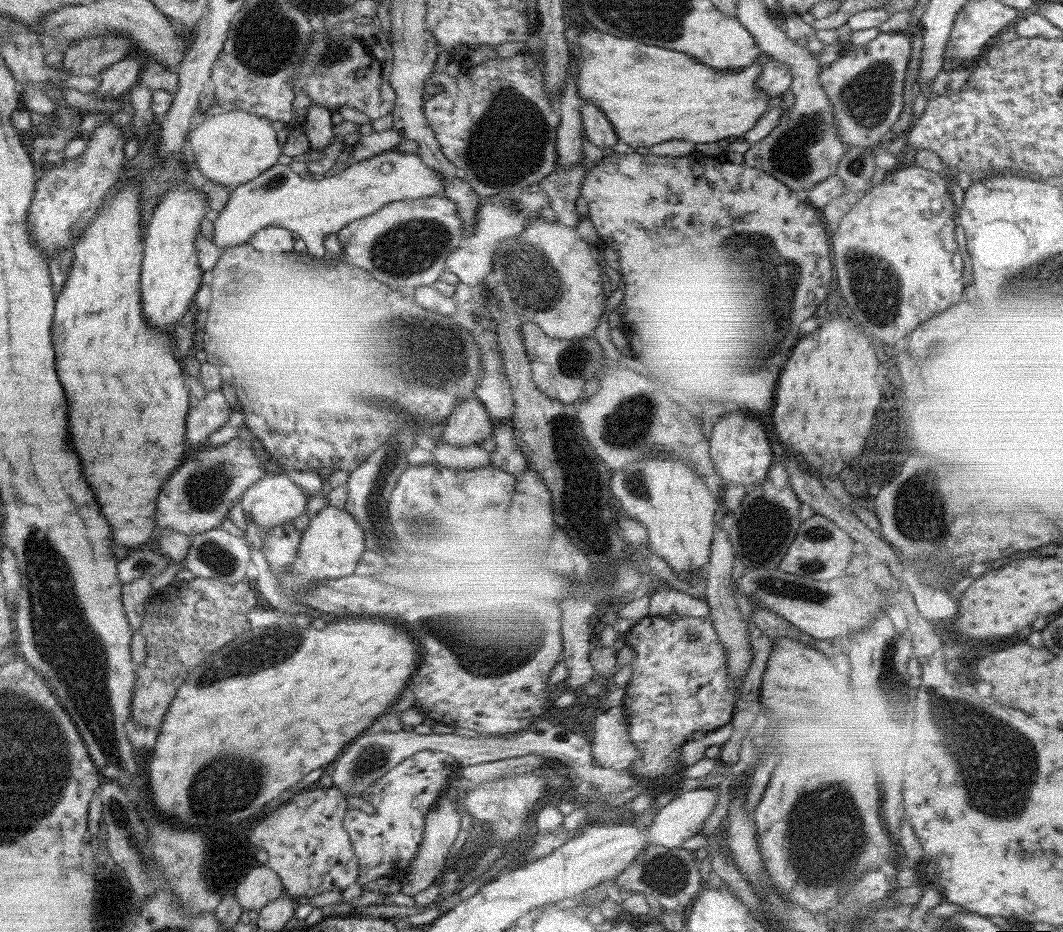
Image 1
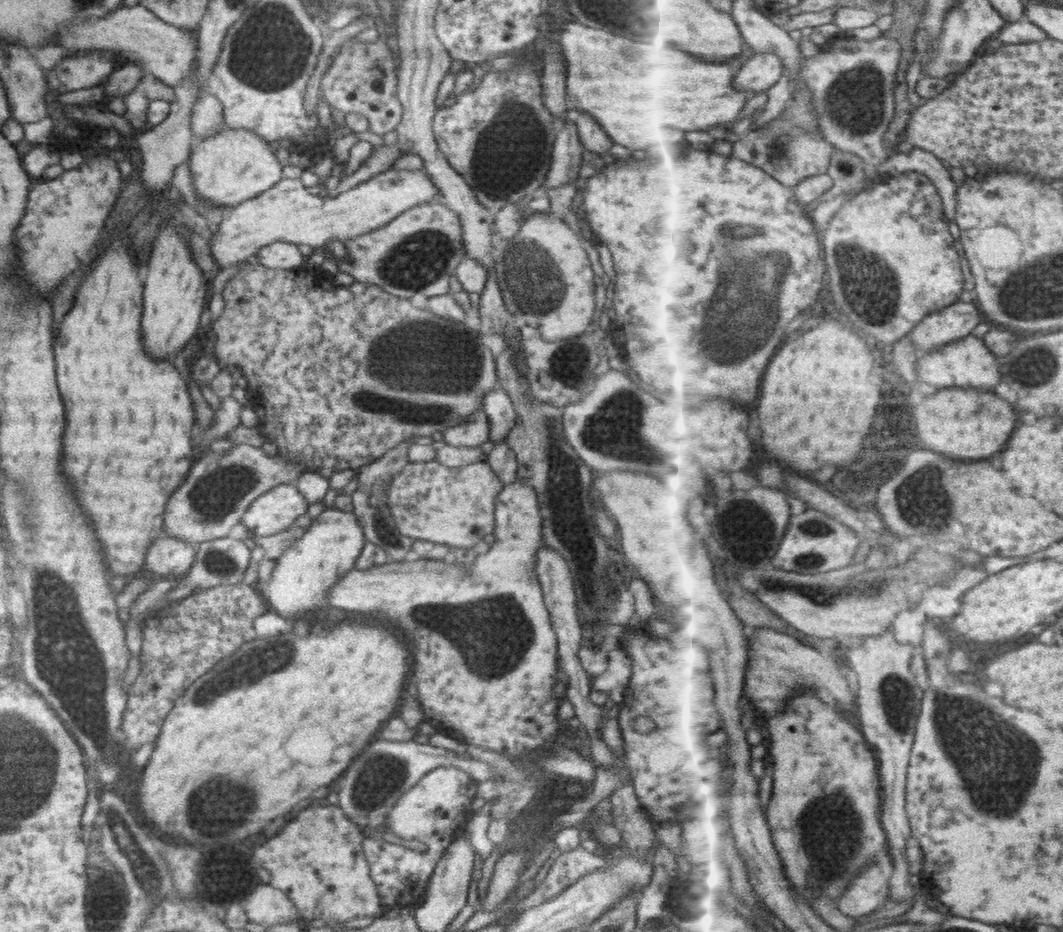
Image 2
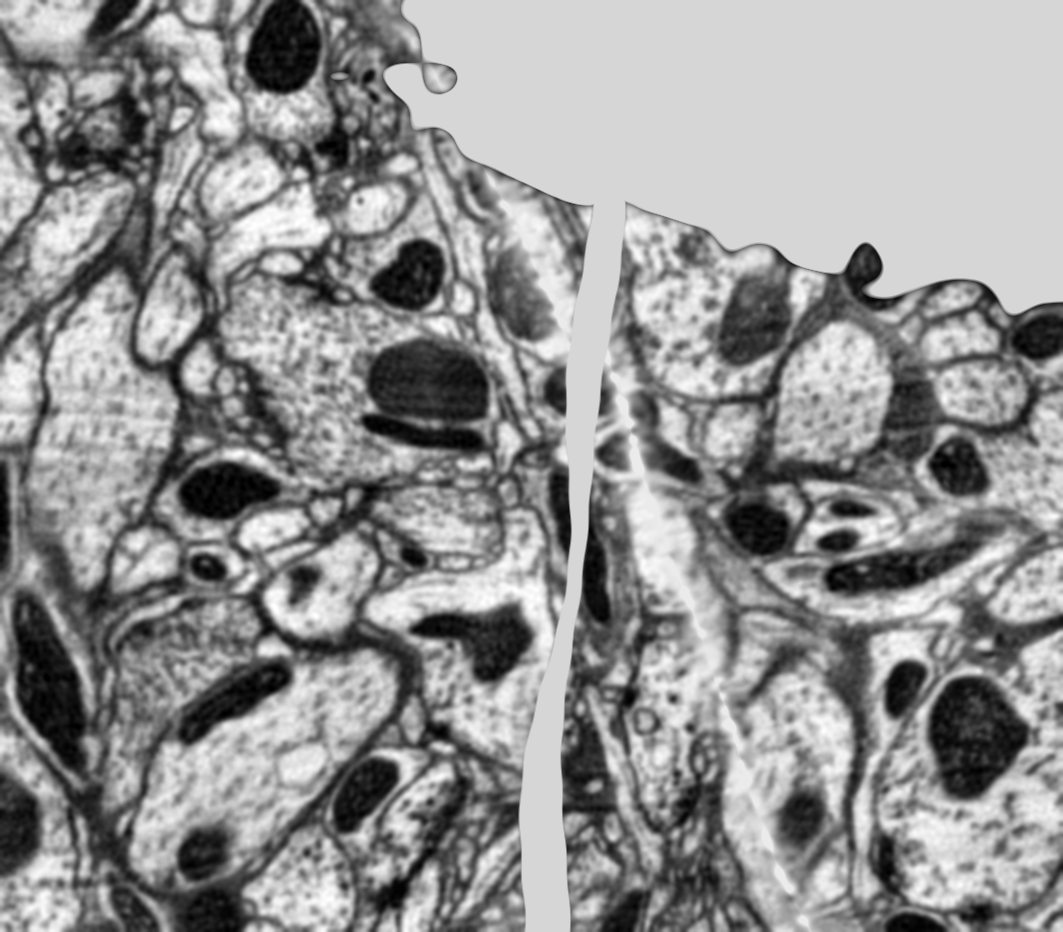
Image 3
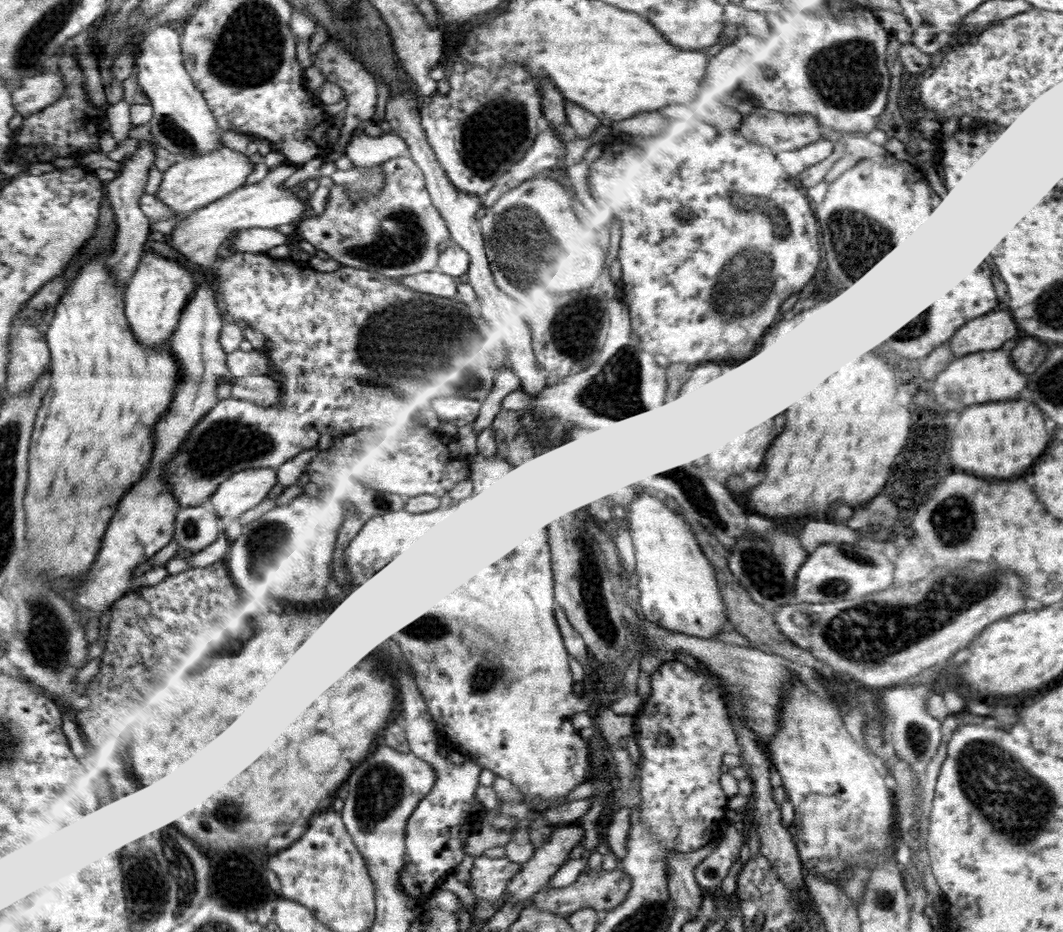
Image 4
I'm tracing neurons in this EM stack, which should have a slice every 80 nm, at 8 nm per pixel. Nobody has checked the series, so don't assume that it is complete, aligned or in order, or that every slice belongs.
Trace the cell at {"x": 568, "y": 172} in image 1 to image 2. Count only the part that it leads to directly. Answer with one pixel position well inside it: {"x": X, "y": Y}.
{"x": 561, "y": 199}

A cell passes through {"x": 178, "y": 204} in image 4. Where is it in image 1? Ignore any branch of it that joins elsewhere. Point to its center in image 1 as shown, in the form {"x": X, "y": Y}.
{"x": 233, "y": 148}

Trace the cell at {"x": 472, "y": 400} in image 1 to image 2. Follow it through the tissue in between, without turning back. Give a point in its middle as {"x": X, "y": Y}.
{"x": 475, "y": 433}

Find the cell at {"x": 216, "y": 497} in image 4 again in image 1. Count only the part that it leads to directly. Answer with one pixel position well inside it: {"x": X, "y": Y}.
{"x": 280, "y": 496}

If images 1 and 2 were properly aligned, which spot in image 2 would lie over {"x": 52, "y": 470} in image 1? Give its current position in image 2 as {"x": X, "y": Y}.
{"x": 56, "y": 492}

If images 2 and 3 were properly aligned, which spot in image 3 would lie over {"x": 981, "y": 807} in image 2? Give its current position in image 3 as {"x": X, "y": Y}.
{"x": 946, "y": 795}

